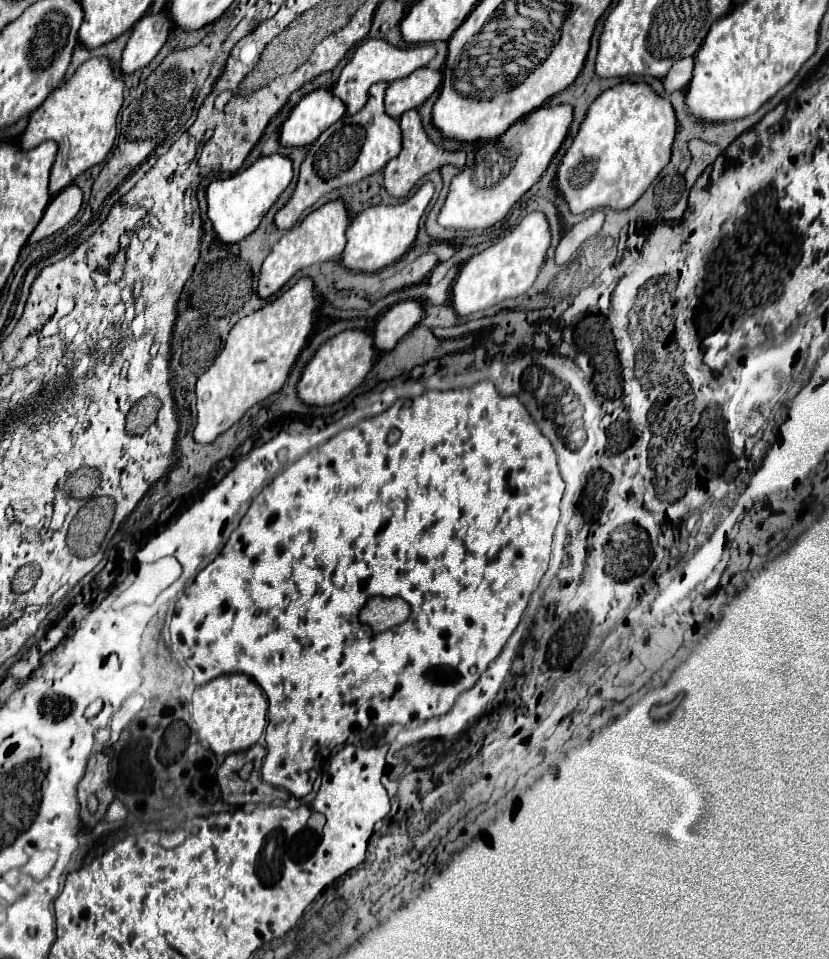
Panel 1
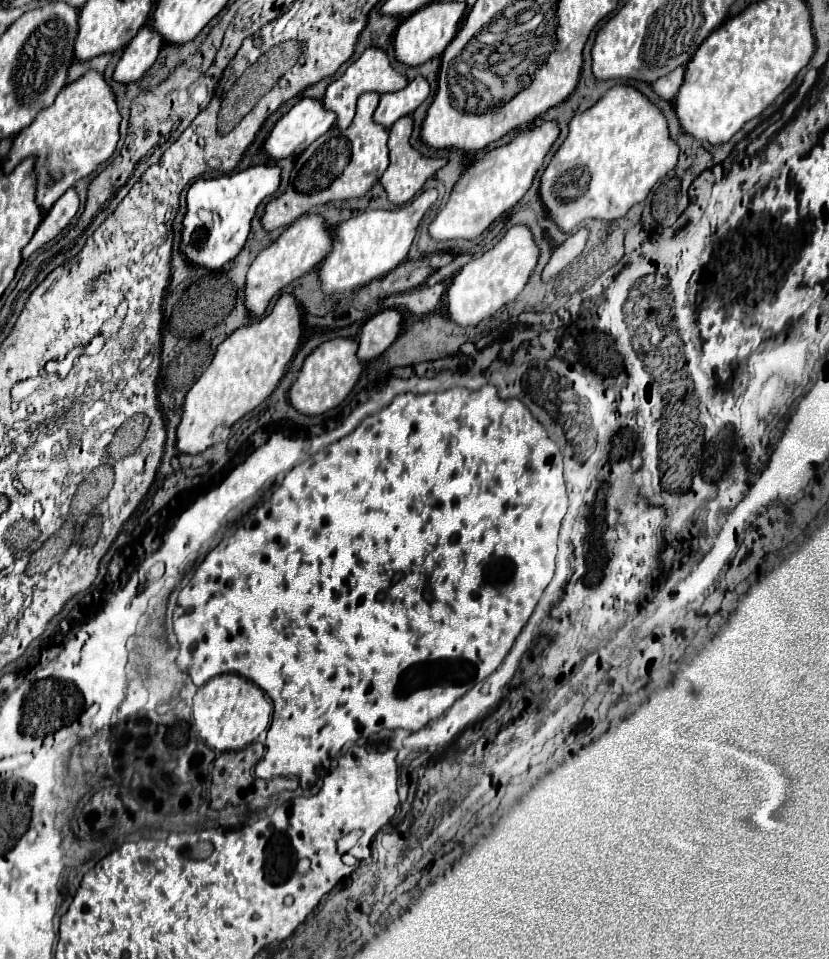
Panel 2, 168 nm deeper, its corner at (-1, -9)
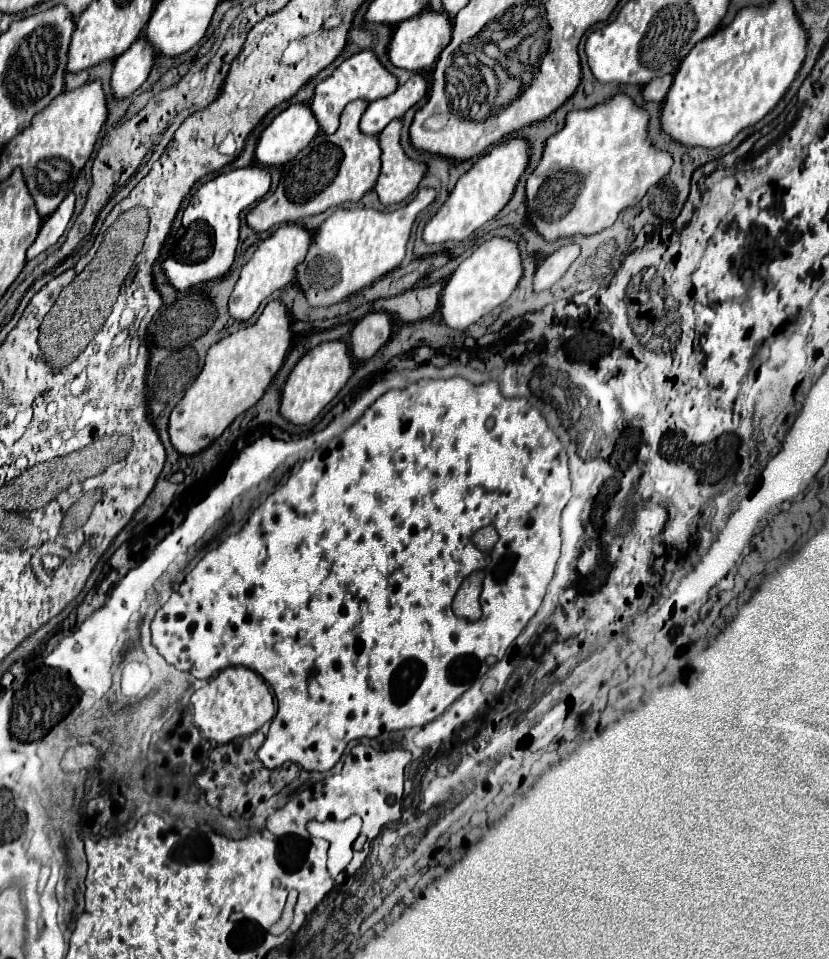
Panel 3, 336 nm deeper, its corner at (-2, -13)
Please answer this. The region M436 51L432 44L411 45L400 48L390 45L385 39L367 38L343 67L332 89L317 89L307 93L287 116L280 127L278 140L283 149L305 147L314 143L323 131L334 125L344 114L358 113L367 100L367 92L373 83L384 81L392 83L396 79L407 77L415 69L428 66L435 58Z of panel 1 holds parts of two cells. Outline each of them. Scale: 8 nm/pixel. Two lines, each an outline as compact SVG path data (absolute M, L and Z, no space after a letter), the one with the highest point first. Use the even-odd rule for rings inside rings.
M367 38L362 41L361 46L356 49L353 56L344 65L338 75L337 82L332 86L332 93L345 104L346 114L353 115L365 106L367 92L373 83L384 81L389 84L396 79L407 77L415 69L428 66L435 55L436 51L432 44L418 44L400 48L390 45L385 39Z
M317 89L307 93L280 127L278 140L283 149L305 147L314 143L323 131L344 117L346 107L333 95L332 89Z

